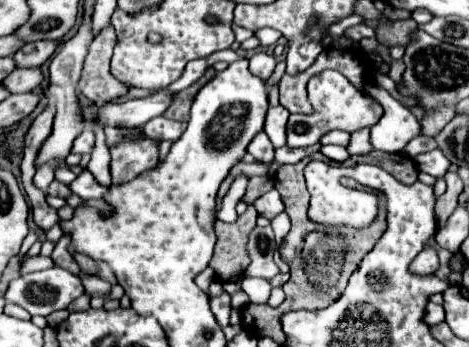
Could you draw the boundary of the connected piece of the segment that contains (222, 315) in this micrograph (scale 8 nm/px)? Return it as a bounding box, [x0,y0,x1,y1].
[210,292,232,328]

